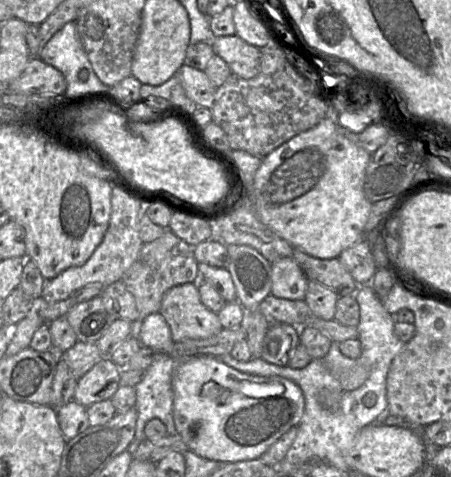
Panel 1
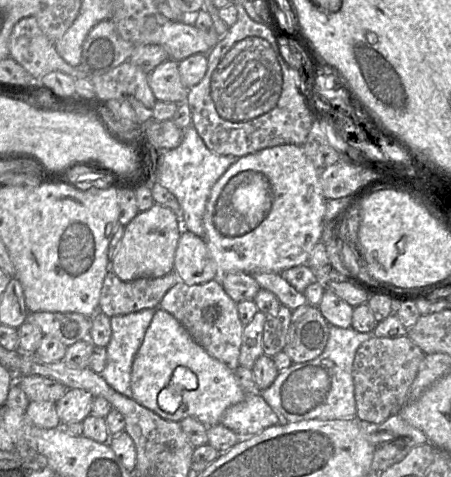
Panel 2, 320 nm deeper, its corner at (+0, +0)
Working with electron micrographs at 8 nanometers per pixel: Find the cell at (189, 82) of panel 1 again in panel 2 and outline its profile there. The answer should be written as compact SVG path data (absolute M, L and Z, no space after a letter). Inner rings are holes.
M167 59L148 74L149 86L157 100L177 104L186 101L189 88L181 81L178 63Z

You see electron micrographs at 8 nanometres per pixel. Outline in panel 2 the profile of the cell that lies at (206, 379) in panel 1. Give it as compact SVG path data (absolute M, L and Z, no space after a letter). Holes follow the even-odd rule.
M159 307L133 360L130 387L131 397L161 418L180 422L186 417L193 417L207 427L220 424L224 412L247 396L236 380L235 371L209 355L173 315Z

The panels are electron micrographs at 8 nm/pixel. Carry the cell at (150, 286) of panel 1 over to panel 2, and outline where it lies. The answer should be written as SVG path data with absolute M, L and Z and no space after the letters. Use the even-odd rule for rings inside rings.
M109 270L103 281L98 312L111 318L144 309L156 309L165 293L178 281L179 277L174 271L158 278L122 281Z

